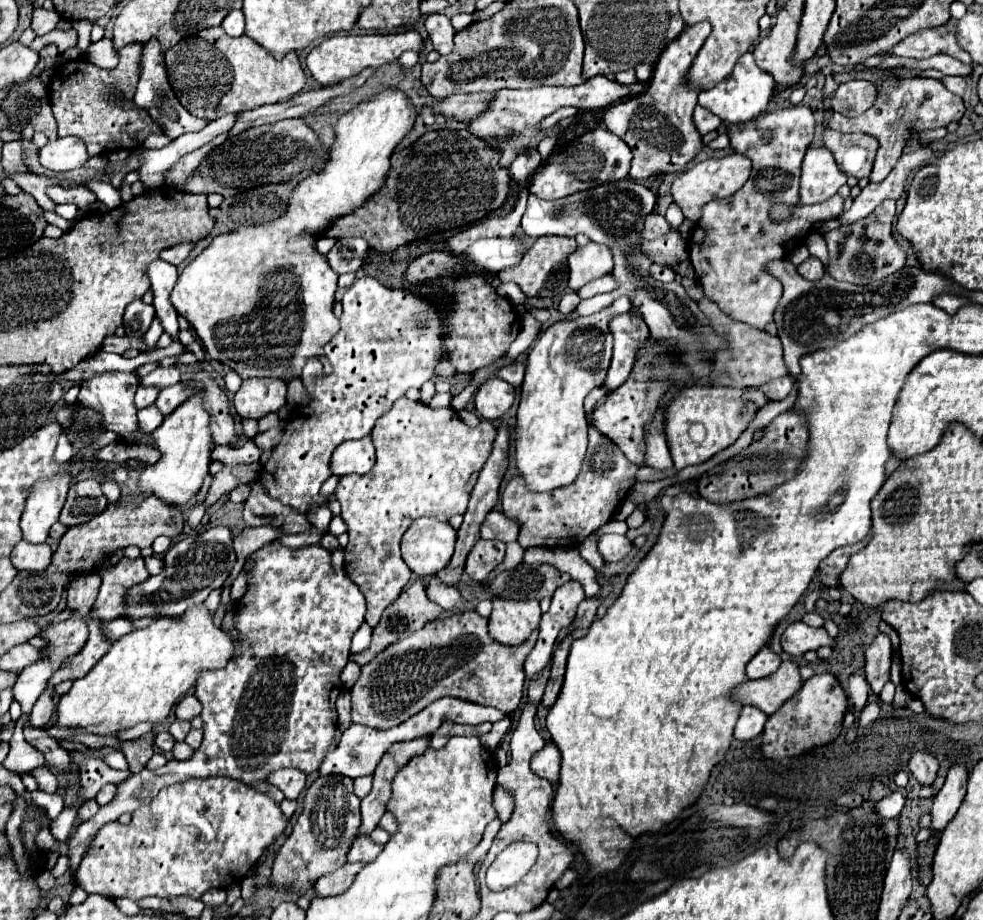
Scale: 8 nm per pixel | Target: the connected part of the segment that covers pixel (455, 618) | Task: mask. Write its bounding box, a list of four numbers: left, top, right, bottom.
[350,611,538,729]

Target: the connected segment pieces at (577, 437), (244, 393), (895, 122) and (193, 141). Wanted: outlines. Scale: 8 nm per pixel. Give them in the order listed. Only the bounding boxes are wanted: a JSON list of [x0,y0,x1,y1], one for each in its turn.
[[516,299,630,491],[234,379,286,419],[828,77,966,183],[134,115,238,189]]

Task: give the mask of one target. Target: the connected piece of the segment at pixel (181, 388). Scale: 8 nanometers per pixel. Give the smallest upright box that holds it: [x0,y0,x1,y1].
[154,383,192,415]

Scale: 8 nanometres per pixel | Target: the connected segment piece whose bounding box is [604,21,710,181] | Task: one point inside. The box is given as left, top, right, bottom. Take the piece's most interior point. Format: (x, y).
(657, 124)

